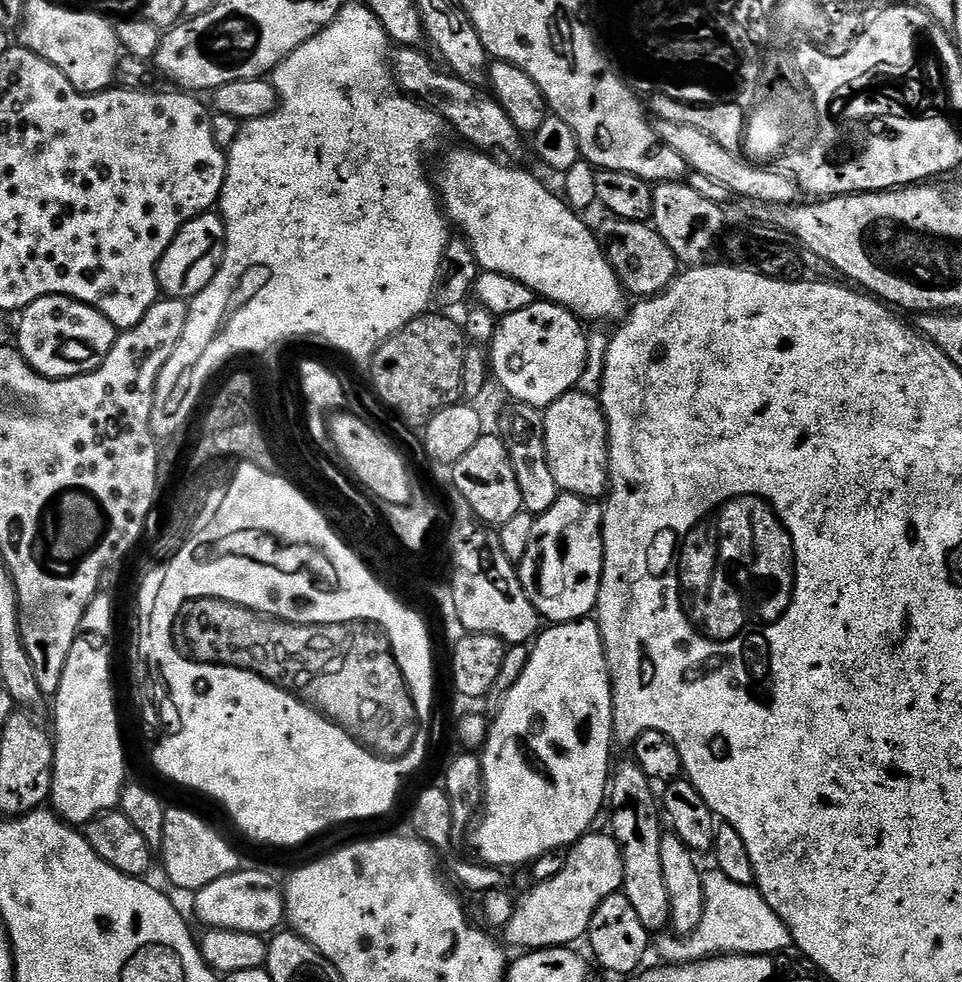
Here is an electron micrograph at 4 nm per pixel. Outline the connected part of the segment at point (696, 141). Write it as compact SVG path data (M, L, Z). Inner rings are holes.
M657 119L654 127L661 142L678 150L678 154L682 154L682 162L691 171L706 174L706 178L714 178L714 182L726 186L726 190L733 197L741 196L744 200L757 200L760 204L768 204L767 206L797 203L800 189L791 177L784 175L783 171L755 168L754 165L747 164L744 158L730 154L730 150L722 150L722 146L718 146L718 142L710 138L710 134L689 124L675 124L669 120Z

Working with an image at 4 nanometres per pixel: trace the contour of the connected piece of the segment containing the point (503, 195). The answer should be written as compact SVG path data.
M459 146L453 152L445 151L439 157L440 165L437 166L436 172L434 168L434 188L438 193L438 199L442 205L442 211L449 221L454 225L455 231L459 233L464 240L467 241L473 256L477 260L479 267L485 272L497 272L498 274L506 274L510 278L514 278L518 282L522 282L526 286L530 286L530 290L535 292L541 301L549 304L560 304L563 308L568 309L574 315L580 317L581 321L588 320L616 320L619 321L625 315L624 299L626 293L620 280L616 276L616 271L610 266L610 262L604 256L604 248L596 241L595 231L582 218L581 213L573 212L567 203L559 195L556 196L539 180L536 176L531 176L528 172L523 172L520 168L511 168L511 163L505 162L503 159L497 158L495 155L486 152L477 152L471 146Z

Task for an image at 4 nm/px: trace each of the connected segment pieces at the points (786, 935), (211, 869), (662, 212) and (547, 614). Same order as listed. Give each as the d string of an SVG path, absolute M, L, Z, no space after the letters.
M715 870L705 871L704 909L698 930L689 936L660 934L654 940L654 952L661 956L664 964L693 964L708 960L711 956L731 954L733 956L770 956L780 954L783 948L793 947L790 930L770 910L766 898L754 886L738 886L730 882L726 874Z
M172 807L165 811L164 817L166 826L162 826L162 846L159 851L164 855L164 872L174 887L195 894L202 886L210 886L210 882L241 867L235 850L202 817L184 808Z
M660 182L652 189L651 227L670 246L677 261L684 266L699 266L709 259L712 247L717 247L722 233L725 231L725 209L715 204L710 198L702 198L698 190L694 190L686 182Z
M561 495L546 514L536 517L534 534L530 534L530 546L526 558L518 562L518 571L526 598L545 621L569 624L595 613L604 573L603 527L603 507L581 496Z

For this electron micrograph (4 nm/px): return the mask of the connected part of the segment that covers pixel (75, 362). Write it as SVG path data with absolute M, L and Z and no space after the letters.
M70 296L38 298L29 308L19 313L18 319L20 319L20 329L16 332L15 343L20 353L24 355L26 362L34 371L51 380L74 378L98 370L98 366L102 366L102 362L110 354L118 335L117 328L97 308L91 308L88 304L83 304Z

